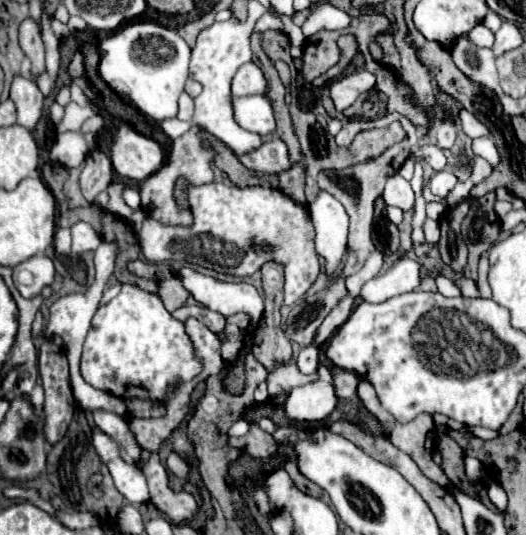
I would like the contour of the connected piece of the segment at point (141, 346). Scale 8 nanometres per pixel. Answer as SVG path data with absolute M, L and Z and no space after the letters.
M125 284L121 288L119 296L115 296L109 304L101 306L95 312L93 324L89 328L89 334L83 344L83 354L81 354L81 376L93 388L105 390L105 392L119 396L119 398L123 398L123 388L127 388L125 398L137 396L137 398L163 400L165 388L169 384L187 382L195 374L199 374L199 370L201 370L201 364L193 356L193 350L189 344L189 338L185 336L183 324L179 320L175 320L165 310L165 306L161 304L157 294L149 294L133 284Z

